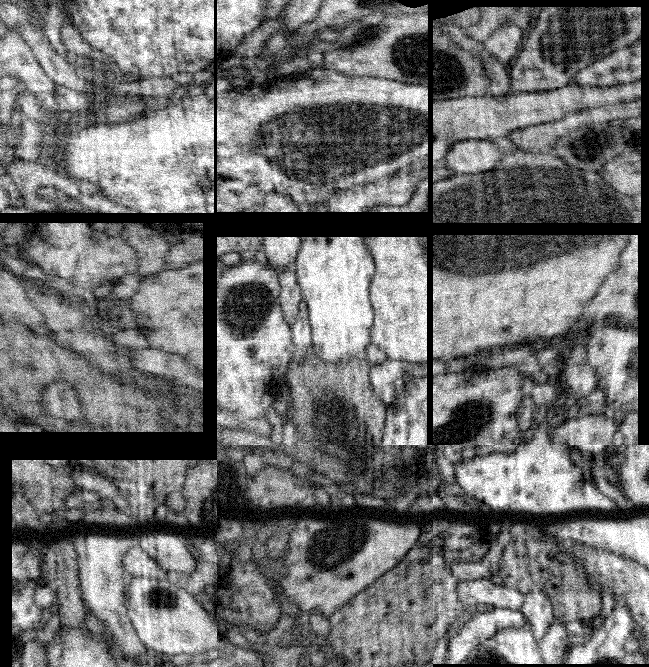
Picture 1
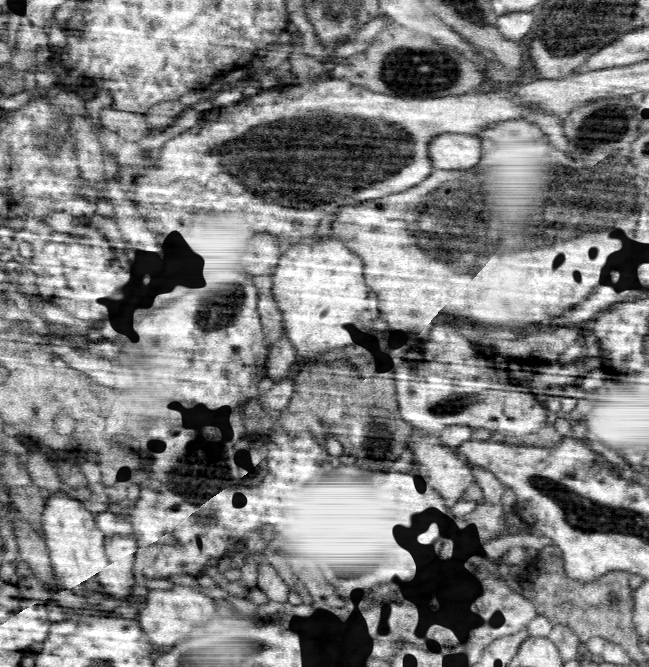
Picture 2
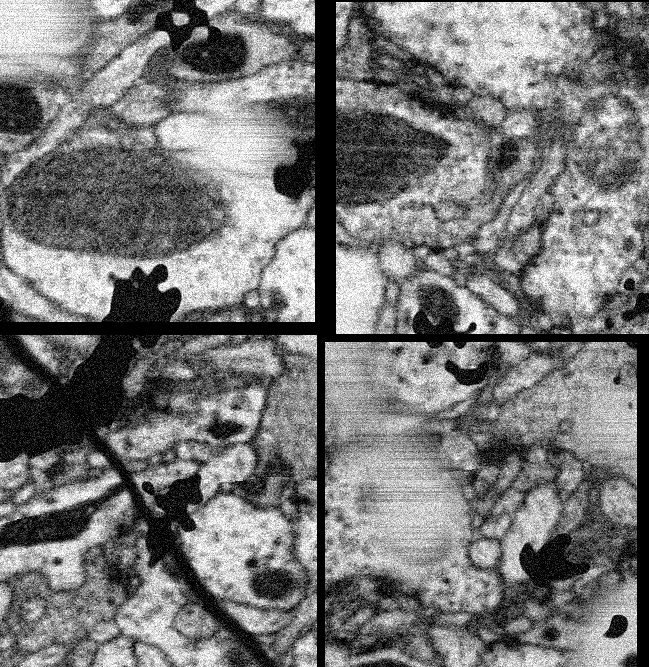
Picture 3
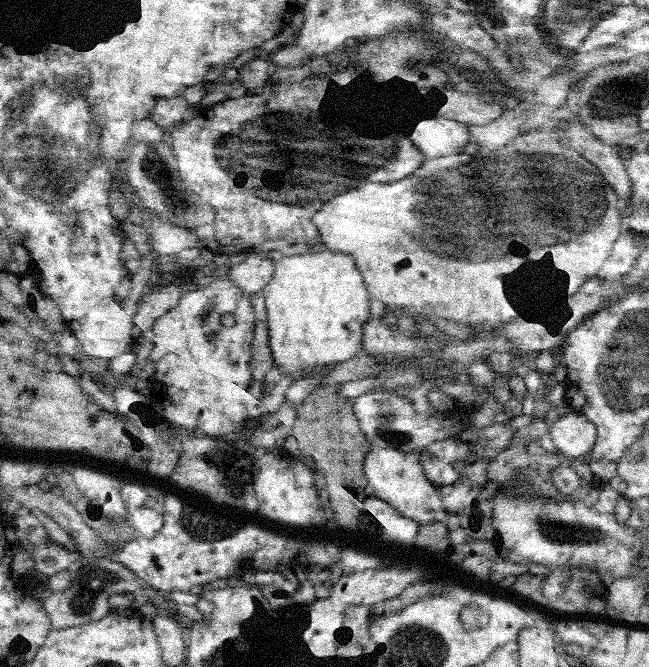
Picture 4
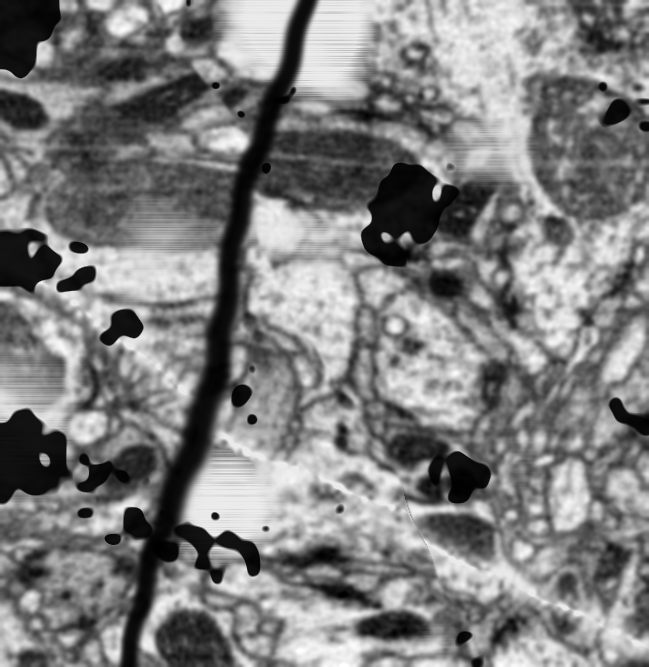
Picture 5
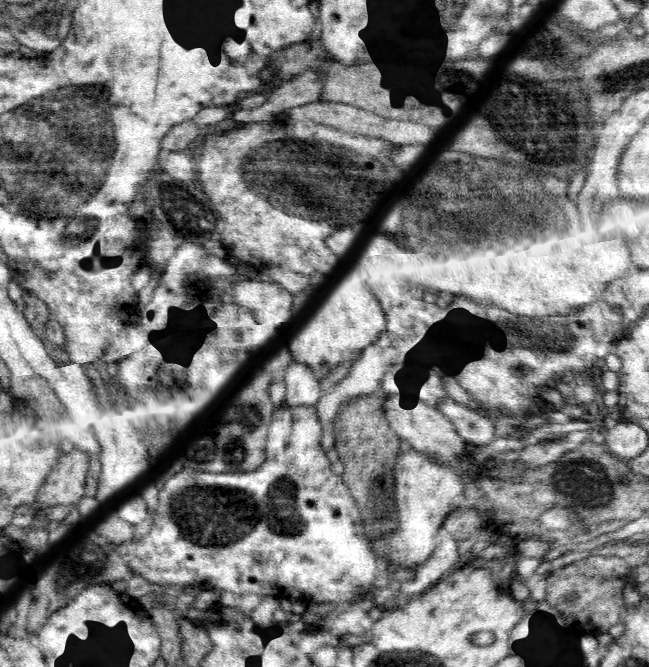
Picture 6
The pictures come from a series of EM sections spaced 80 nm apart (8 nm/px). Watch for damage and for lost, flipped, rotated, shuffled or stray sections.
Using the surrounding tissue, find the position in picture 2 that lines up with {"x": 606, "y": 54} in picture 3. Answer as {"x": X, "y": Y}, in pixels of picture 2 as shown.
{"x": 50, "y": 62}

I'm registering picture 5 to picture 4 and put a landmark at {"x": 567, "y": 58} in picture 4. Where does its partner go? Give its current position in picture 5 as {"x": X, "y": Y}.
{"x": 75, "y": 78}

